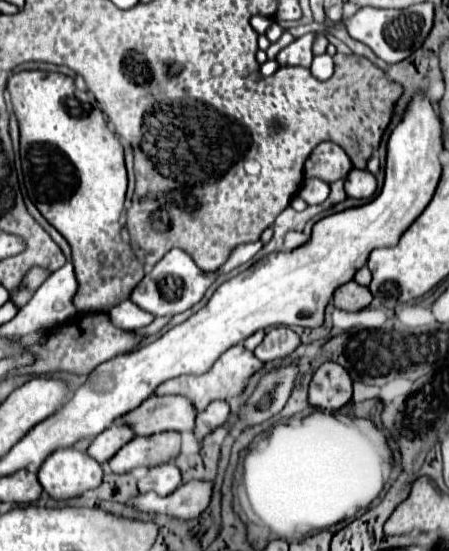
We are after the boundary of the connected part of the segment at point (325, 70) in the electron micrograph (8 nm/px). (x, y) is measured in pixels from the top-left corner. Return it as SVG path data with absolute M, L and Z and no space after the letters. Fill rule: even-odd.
M321 54L321 56L315 56L313 58L313 64L311 64L311 74L319 80L327 80L333 76L333 58L329 54Z

